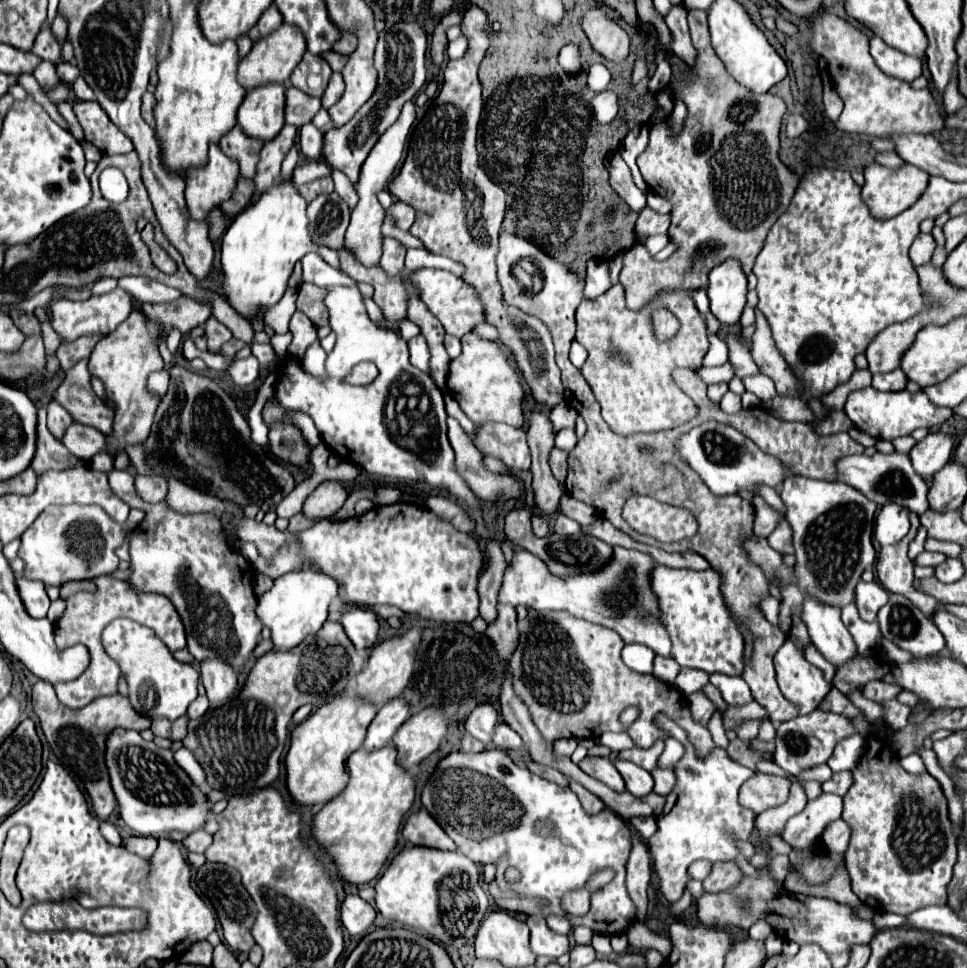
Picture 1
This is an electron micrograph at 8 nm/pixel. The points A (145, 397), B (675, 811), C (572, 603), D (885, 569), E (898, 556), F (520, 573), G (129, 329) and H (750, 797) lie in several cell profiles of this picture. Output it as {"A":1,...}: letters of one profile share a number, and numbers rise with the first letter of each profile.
{"A":1,"B":2,"C":3,"D":4,"E":4,"F":3,"G":1,"H":5}

